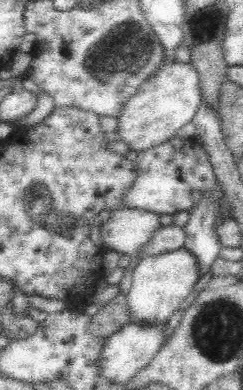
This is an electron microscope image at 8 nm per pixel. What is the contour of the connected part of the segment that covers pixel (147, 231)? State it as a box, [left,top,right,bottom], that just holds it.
[99,207,161,295]

